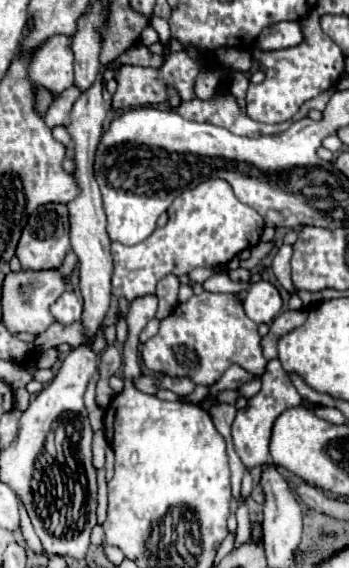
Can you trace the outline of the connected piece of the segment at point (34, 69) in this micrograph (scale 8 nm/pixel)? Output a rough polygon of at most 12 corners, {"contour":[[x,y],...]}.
{"contour":[[64,34],[30,54],[28,78],[56,96],[74,82]]}

